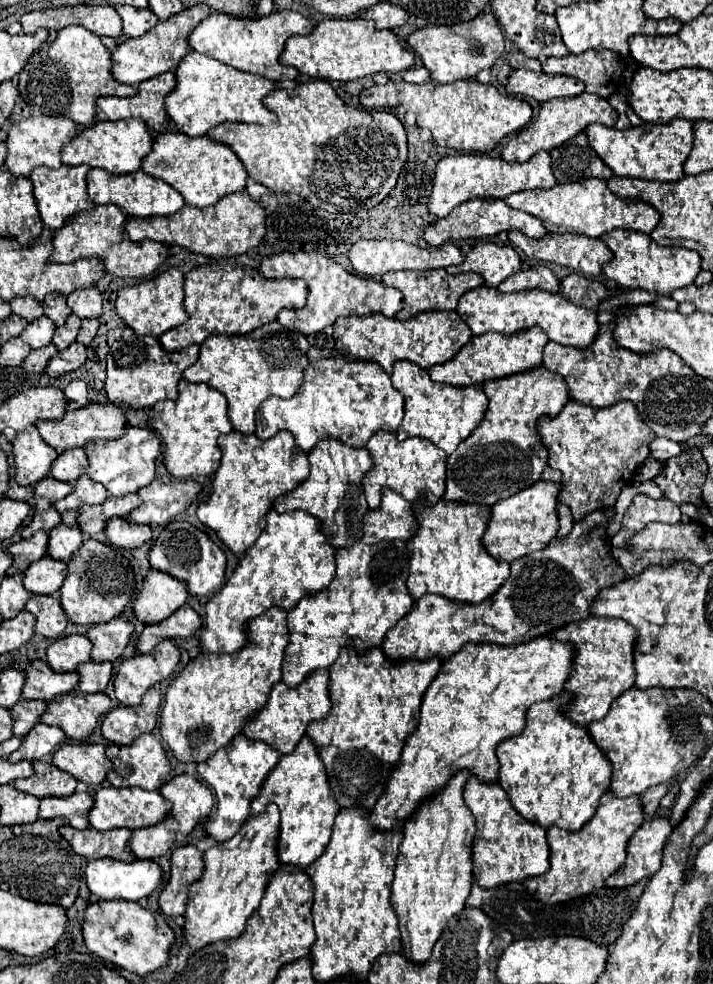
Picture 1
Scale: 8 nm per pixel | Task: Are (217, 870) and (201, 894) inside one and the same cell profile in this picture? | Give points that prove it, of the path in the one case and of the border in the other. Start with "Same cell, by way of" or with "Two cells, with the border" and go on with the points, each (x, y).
Same cell, by way of (211, 882)

